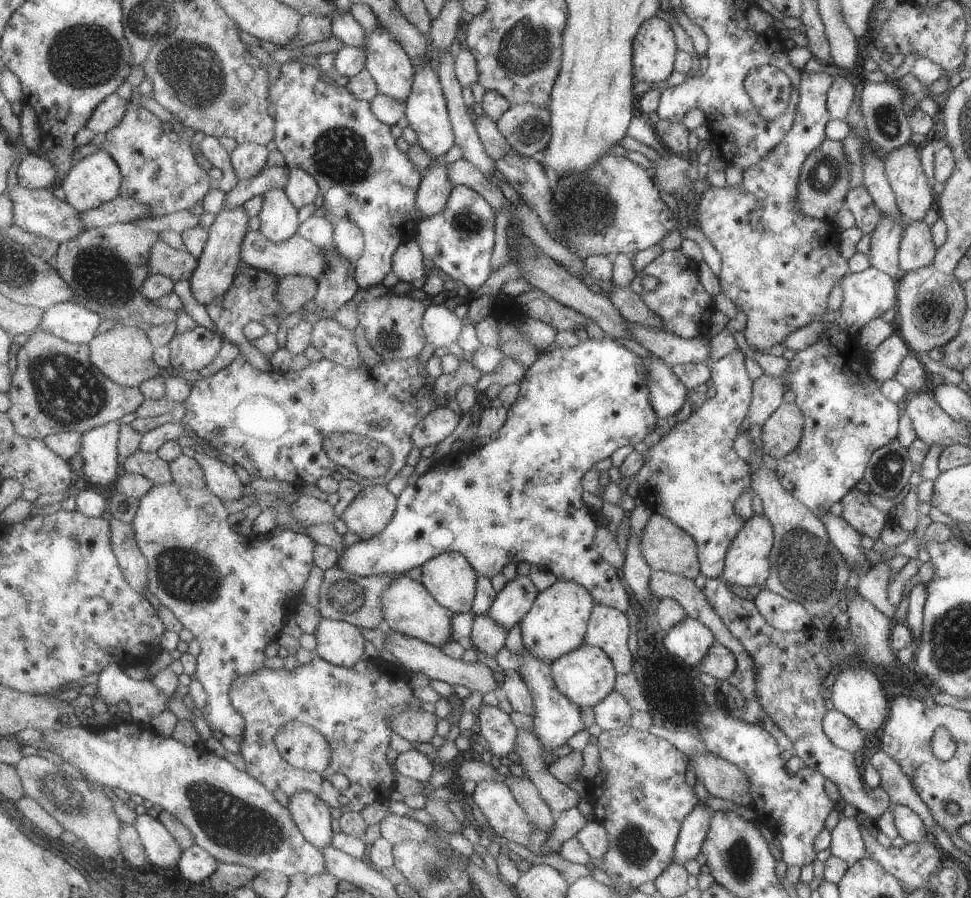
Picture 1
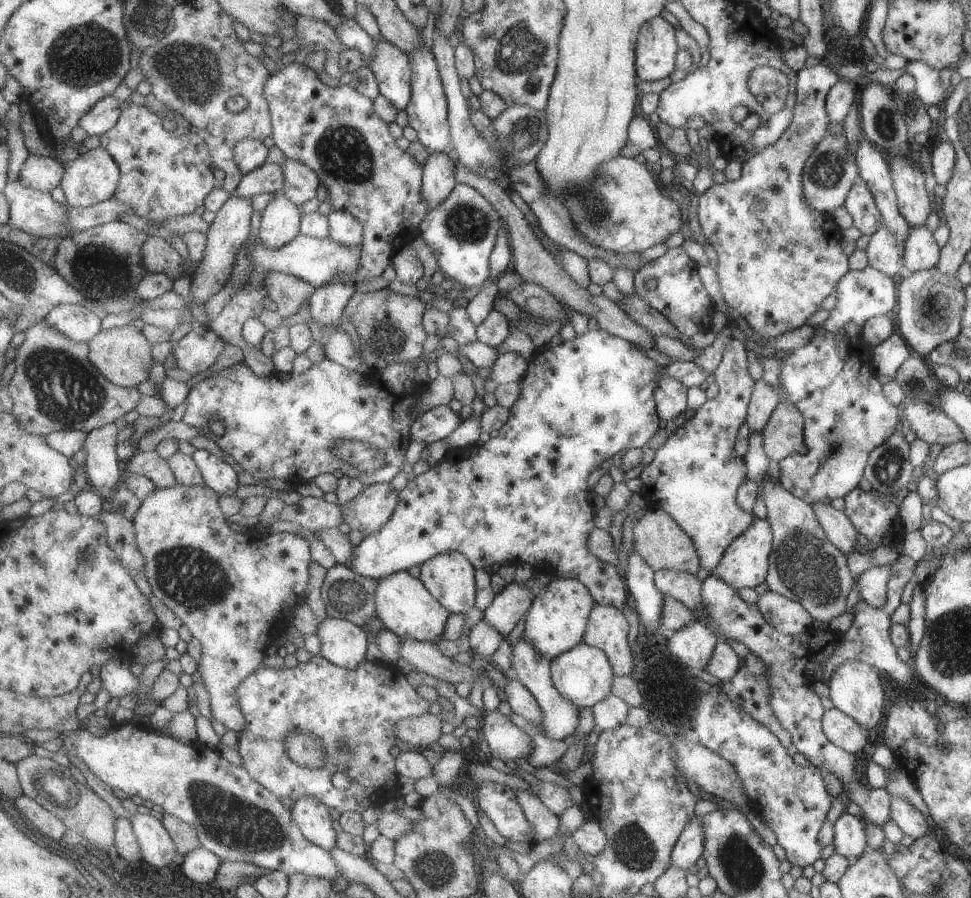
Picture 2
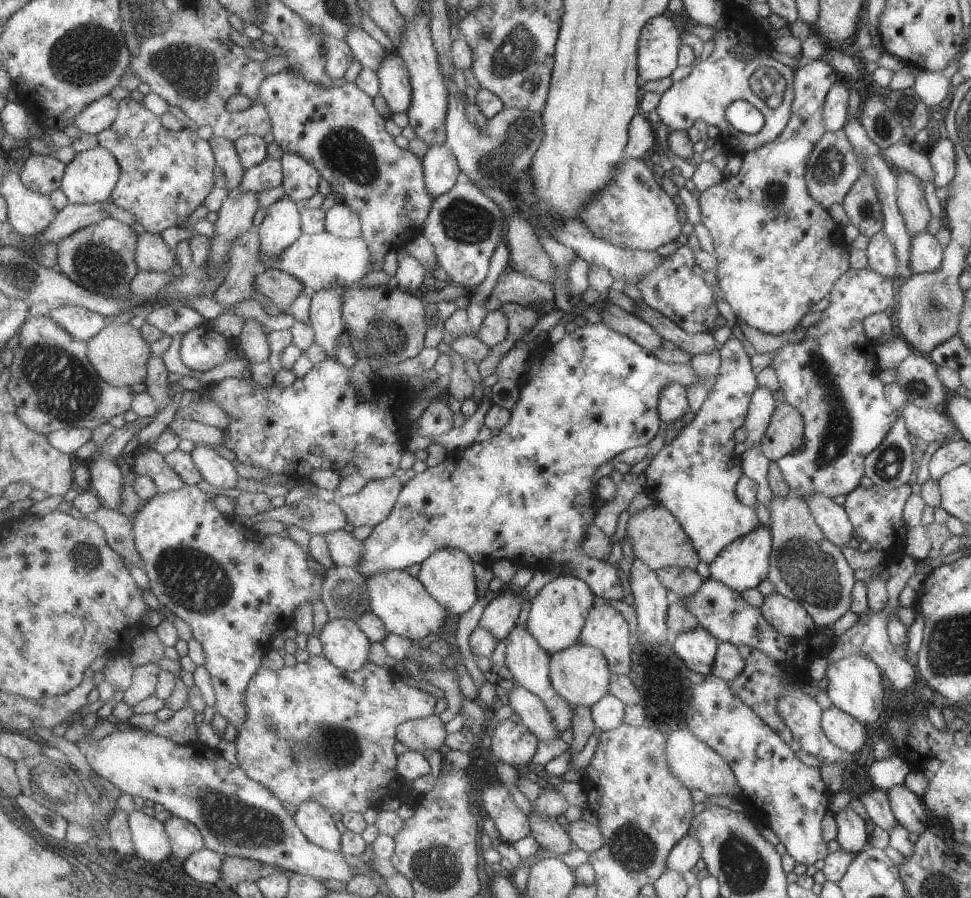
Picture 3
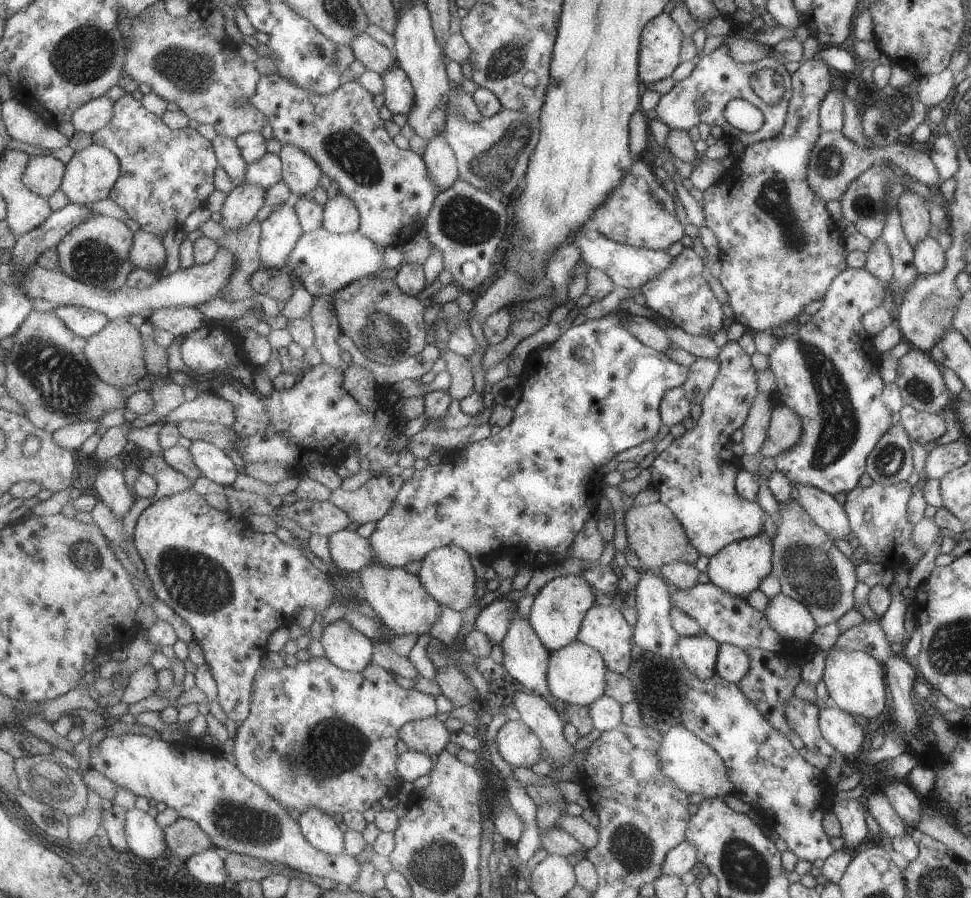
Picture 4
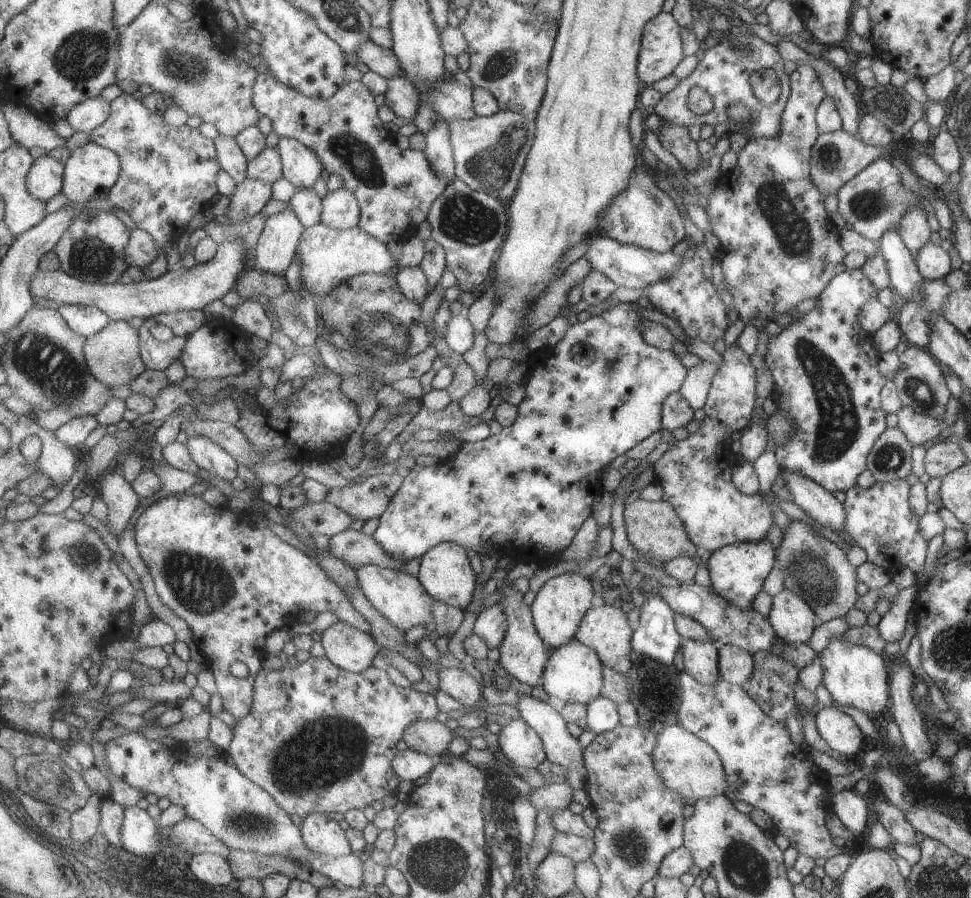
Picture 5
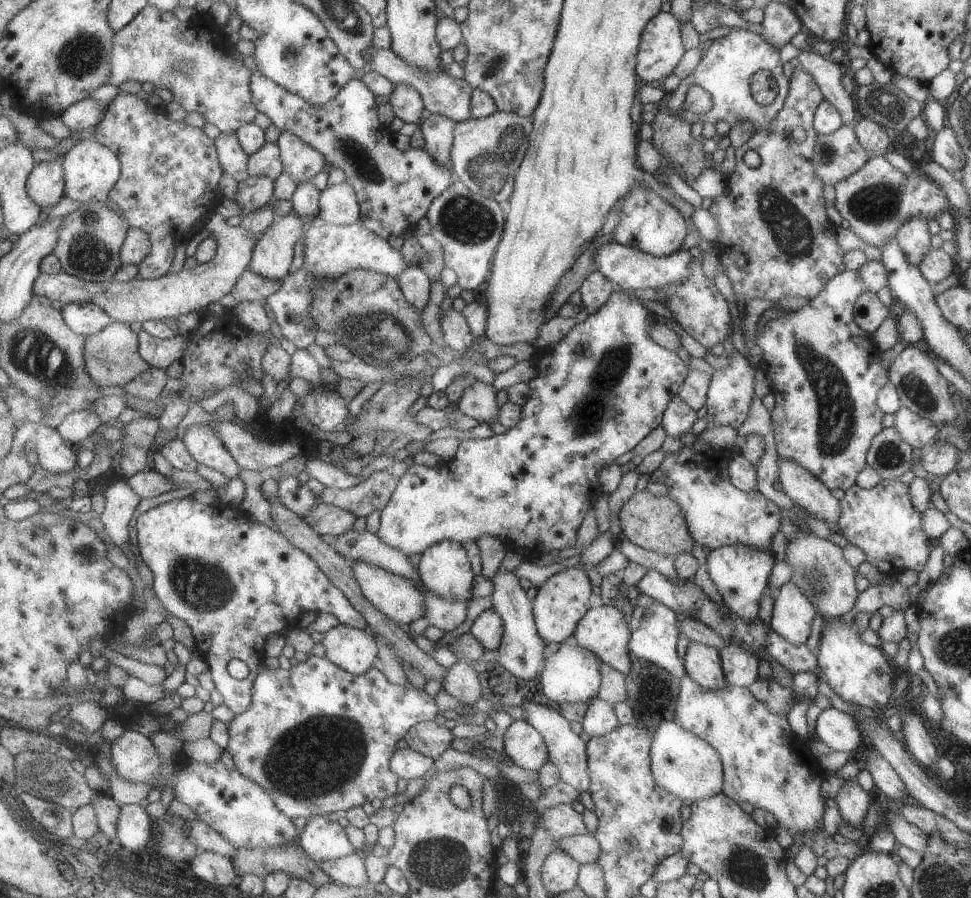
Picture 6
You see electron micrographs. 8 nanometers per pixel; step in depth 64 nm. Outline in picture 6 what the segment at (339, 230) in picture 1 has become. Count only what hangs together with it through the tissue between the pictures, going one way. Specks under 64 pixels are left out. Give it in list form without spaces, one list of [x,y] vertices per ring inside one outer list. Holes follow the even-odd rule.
[[[348,182],[328,187],[321,200],[323,222],[355,225],[363,222],[363,208],[356,189]]]

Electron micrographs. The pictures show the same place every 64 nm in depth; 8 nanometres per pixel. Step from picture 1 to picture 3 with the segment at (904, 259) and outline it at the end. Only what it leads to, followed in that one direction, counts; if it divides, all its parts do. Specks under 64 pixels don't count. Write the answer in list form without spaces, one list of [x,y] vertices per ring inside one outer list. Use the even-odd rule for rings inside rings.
[[[928,230],[911,237],[910,268],[915,273],[930,273],[941,267],[943,246]]]

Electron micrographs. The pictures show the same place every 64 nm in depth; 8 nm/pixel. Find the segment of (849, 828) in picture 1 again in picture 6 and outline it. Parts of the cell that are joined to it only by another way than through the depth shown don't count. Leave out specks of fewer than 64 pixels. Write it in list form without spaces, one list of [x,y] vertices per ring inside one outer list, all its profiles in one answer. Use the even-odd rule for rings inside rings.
[[[850,778],[834,797],[843,822],[862,829],[870,805],[870,795],[859,785],[856,778]]]

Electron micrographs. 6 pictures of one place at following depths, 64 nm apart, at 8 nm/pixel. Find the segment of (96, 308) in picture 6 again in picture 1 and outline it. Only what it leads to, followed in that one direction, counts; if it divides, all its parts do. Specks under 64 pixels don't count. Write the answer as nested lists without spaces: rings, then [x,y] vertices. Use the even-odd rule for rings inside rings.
[[[77,302],[52,306],[44,318],[44,330],[54,332],[72,343],[91,344],[100,334],[104,318]]]

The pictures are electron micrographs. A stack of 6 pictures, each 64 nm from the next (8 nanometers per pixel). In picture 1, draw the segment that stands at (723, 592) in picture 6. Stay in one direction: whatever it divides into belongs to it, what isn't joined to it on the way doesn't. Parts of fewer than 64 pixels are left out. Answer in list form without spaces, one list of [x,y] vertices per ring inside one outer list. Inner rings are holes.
[[[755,514],[752,516],[744,528],[738,532],[738,536],[732,540],[725,563],[721,565],[720,579],[727,584],[736,584],[743,588],[753,586],[765,586],[766,580],[770,575],[770,552],[774,543],[772,524],[763,516]]]

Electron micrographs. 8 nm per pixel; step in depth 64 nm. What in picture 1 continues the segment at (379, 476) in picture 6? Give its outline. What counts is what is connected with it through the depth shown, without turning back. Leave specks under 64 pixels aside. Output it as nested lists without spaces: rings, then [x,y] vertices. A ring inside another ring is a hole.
[[[387,487],[364,488],[342,516],[350,531],[360,534],[362,541],[377,539],[399,512],[399,498]]]

